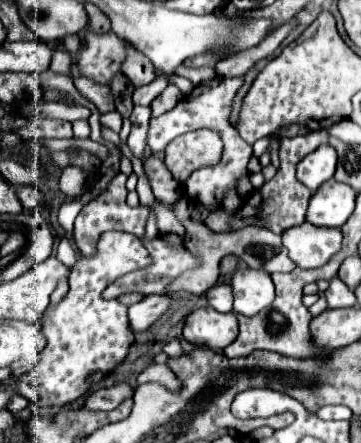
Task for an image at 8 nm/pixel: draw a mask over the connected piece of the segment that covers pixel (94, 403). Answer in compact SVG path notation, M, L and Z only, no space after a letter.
M119 382L111 388L101 388L95 390L93 394L89 394L89 398L85 400L85 408L89 410L115 410L123 400L133 398L135 388L127 382Z

